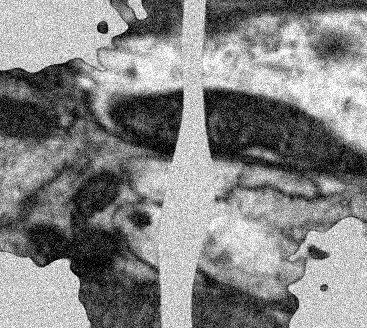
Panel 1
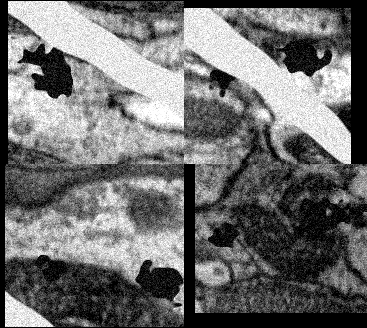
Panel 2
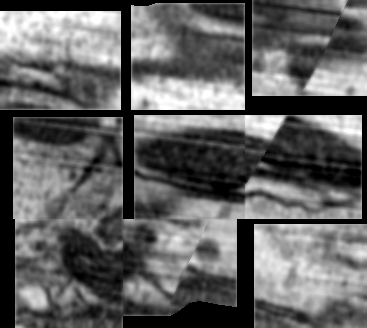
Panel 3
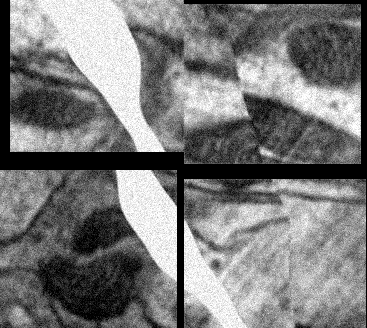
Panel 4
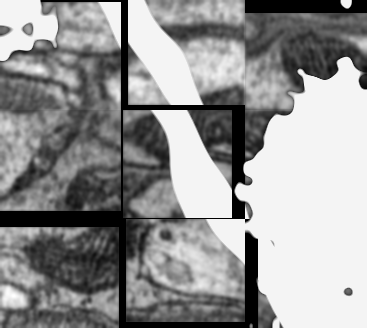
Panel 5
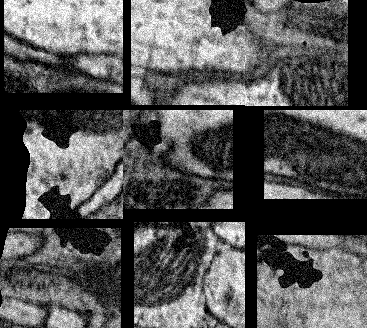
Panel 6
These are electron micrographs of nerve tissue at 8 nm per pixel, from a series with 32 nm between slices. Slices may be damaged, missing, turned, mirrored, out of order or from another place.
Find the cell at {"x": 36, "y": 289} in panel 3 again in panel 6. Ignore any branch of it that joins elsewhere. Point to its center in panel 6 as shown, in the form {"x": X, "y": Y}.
{"x": 60, "y": 320}

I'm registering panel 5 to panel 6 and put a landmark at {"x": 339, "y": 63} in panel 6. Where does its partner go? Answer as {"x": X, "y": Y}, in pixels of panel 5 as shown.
{"x": 334, "y": 39}

